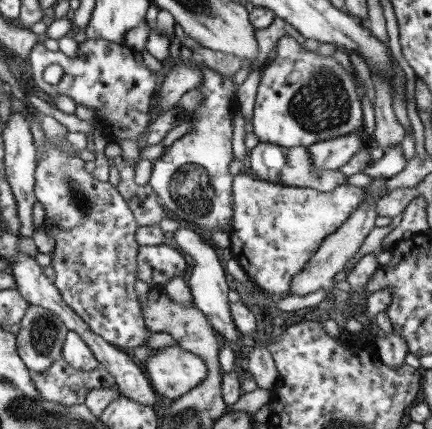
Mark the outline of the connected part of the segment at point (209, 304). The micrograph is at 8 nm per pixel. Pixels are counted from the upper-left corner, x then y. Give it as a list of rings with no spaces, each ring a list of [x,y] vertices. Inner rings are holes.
[[[178,228],[173,233],[171,243],[178,248],[184,255],[187,254],[190,258],[190,278],[189,288],[193,295],[194,304],[209,318],[210,323],[213,324],[218,333],[228,339],[230,343],[236,343],[239,336],[236,324],[233,324],[232,314],[230,314],[230,300],[228,300],[228,282],[226,282],[226,270],[218,258],[216,247],[212,245],[204,236],[188,230],[188,228]]]

